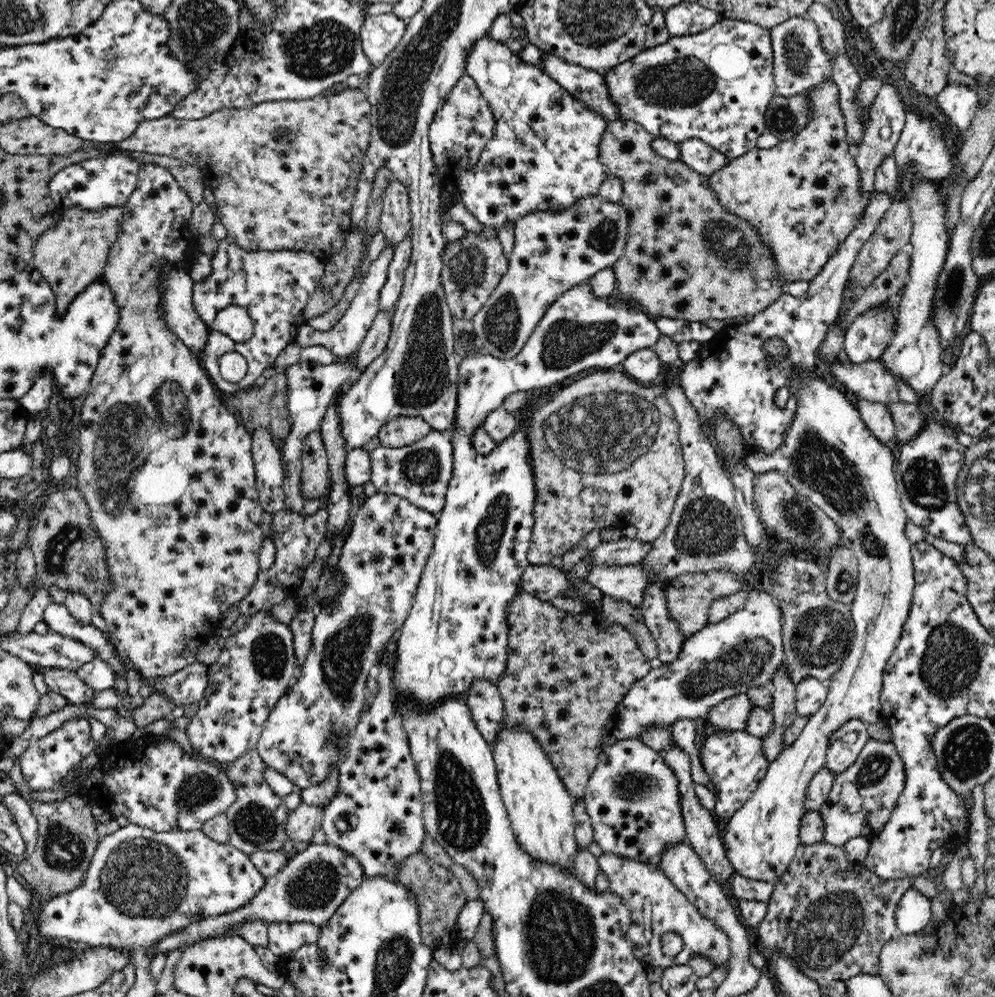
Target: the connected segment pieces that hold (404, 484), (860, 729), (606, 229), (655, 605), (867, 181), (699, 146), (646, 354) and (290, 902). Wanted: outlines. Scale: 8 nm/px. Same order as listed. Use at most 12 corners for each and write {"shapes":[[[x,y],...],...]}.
{"shapes":[[[432,429],[408,446],[378,446],[371,482],[438,516],[453,450]],[[850,717],[830,733],[826,767],[850,767],[870,740],[868,725]],[[599,194],[514,228],[508,273],[474,318],[514,358],[552,302],[614,266],[628,215]],[[663,584],[646,585],[636,607],[665,664],[684,638],[668,615]],[[892,85],[867,108],[854,153],[859,194],[875,190],[876,167],[893,156],[907,113]],[[701,142],[679,146],[680,160],[694,172],[712,176],[732,158]],[[652,348],[638,350],[620,364],[634,381],[649,385],[662,370]],[[311,842],[250,904],[190,924],[154,954],[256,917],[322,927],[365,877],[344,849]]]}

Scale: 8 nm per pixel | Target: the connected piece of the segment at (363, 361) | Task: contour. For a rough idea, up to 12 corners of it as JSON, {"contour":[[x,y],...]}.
{"contour":[[393,310],[377,312],[355,368],[363,373],[386,350]]}

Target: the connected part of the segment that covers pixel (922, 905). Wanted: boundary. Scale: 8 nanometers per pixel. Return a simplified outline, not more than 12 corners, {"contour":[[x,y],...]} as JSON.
{"contour":[[914,888],[895,908],[900,933],[919,933],[933,914],[930,898]]}

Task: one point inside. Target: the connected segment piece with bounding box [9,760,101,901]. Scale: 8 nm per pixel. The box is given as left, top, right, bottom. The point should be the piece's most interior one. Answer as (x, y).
(68, 836)

